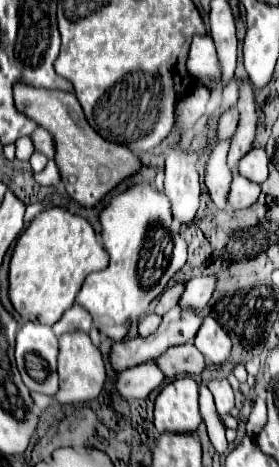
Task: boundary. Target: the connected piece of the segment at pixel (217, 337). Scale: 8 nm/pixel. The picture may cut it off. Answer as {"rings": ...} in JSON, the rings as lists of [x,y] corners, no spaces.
{"rings":[[[205,317],[201,329],[195,335],[195,347],[215,365],[225,363],[231,351],[231,339],[213,317]]]}

